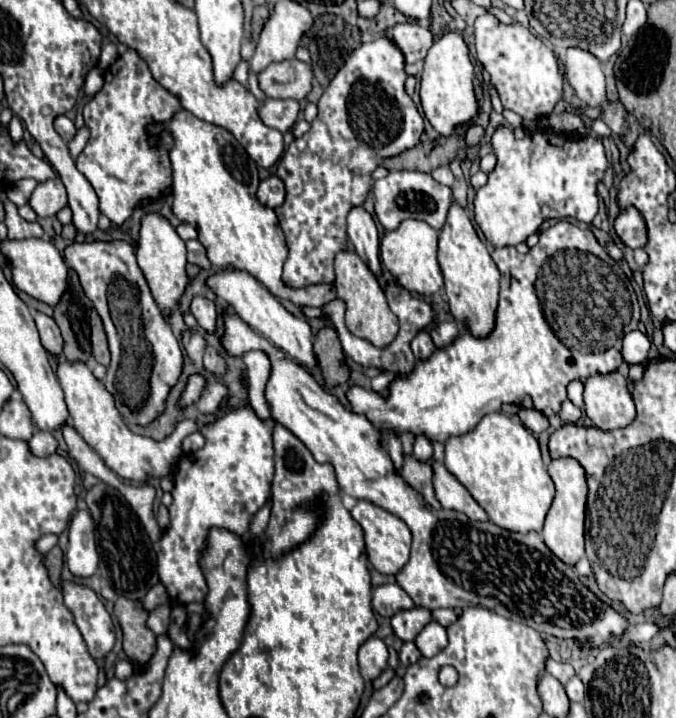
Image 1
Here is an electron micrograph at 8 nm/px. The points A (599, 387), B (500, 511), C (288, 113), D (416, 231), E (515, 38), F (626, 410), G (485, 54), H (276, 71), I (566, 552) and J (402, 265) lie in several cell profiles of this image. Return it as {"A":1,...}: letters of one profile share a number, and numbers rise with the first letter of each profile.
{"A":1,"B":2,"C":3,"D":4,"E":5,"F":1,"G":5,"H":6,"I":7,"J":4}

